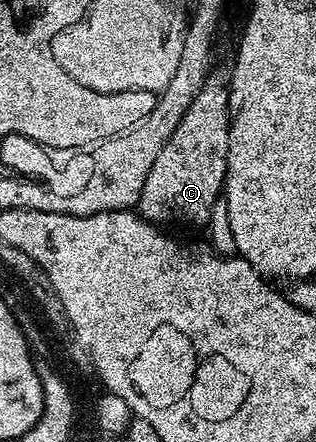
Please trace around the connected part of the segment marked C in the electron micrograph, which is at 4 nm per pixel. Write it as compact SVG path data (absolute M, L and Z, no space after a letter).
M217 73L209 74L202 89L190 101L178 129L170 133L166 145L158 152L150 173L142 185L138 213L149 223L189 223L203 228L207 224L216 200L221 198L224 188L224 174L228 164L228 93L230 83Z

